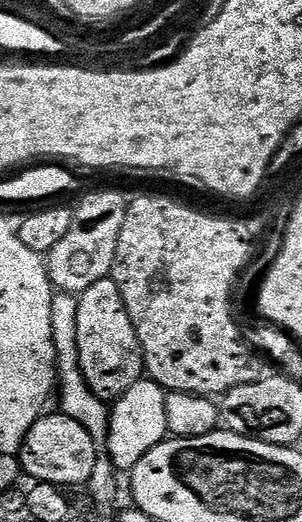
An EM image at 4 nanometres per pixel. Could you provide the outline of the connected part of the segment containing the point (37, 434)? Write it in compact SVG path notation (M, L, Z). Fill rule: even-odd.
M59 410L53 412L53 416L51 414L40 416L34 422L34 426L30 426L24 445L18 453L20 467L26 476L33 476L32 480L36 482L59 486L87 485L90 474L94 471L98 446L94 438L86 434L86 429L79 422L74 422L74 418L64 415Z

